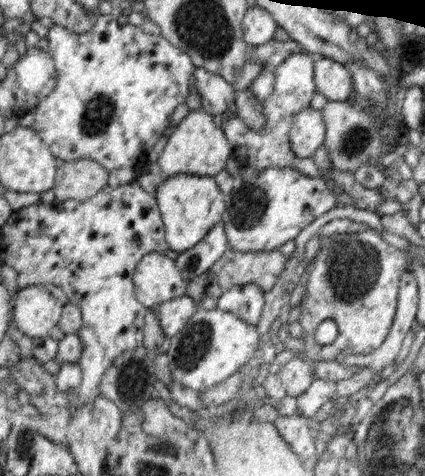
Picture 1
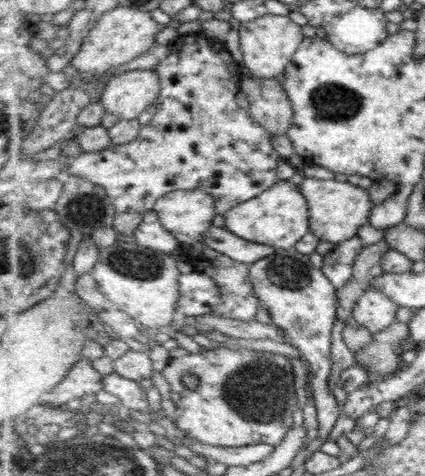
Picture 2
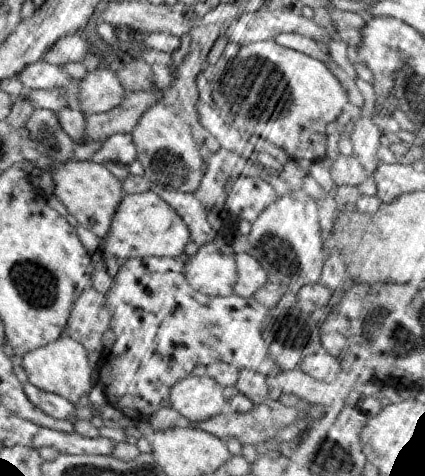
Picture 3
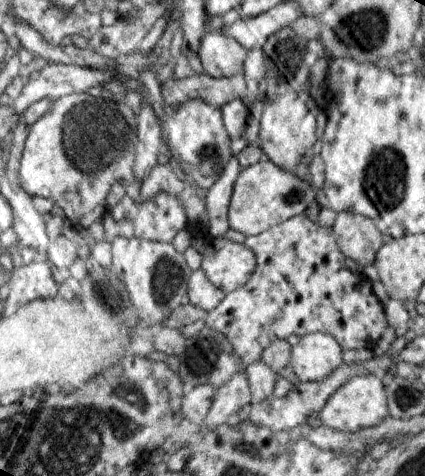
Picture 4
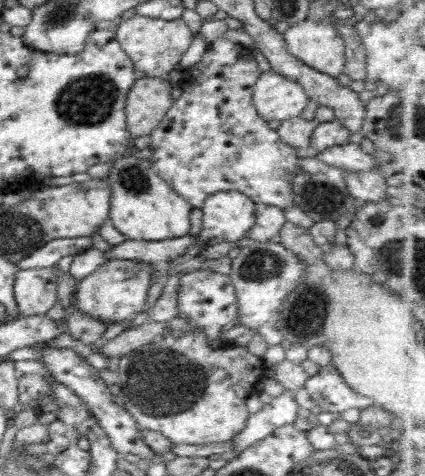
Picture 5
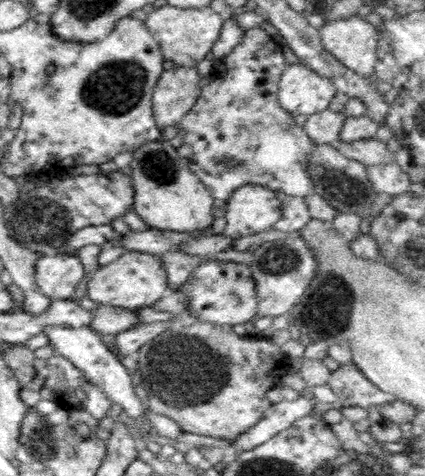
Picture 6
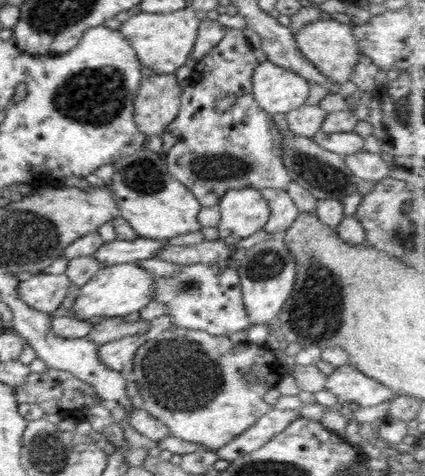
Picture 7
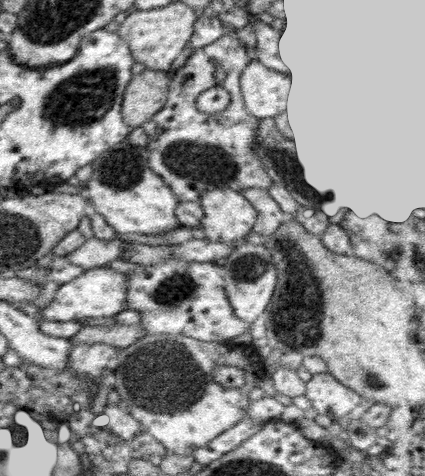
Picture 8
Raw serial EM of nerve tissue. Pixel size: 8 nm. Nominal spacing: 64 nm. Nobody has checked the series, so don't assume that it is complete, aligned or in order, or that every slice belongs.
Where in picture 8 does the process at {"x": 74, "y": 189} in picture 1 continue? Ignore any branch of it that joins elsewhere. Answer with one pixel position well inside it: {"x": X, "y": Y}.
{"x": 147, "y": 93}

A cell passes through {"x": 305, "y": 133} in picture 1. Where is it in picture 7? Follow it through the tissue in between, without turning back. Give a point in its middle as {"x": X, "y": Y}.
{"x": 44, "y": 293}

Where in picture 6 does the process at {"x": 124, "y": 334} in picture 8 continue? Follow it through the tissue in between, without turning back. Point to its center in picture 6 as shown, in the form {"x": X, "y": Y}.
{"x": 107, "y": 320}

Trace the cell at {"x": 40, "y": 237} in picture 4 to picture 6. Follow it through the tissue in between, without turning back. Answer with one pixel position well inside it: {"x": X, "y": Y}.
{"x": 278, "y": 418}

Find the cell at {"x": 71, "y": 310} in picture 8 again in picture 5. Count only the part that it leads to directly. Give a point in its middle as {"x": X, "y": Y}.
{"x": 117, "y": 293}

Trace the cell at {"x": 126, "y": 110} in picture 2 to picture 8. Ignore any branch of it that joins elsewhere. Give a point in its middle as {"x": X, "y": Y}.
{"x": 266, "y": 93}

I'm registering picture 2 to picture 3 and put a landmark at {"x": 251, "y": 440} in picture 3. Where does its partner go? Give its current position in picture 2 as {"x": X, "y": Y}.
{"x": 65, "y": 91}

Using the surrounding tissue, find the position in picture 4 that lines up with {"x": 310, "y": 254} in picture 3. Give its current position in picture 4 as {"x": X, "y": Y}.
{"x": 140, "y": 305}

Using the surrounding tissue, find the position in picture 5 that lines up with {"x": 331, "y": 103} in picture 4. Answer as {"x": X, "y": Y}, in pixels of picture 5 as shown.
{"x": 41, "y": 177}

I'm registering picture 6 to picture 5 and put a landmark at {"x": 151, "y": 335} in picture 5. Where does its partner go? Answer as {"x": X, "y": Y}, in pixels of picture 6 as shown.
{"x": 175, "y": 326}

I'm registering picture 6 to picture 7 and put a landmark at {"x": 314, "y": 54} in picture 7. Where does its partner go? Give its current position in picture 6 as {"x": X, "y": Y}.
{"x": 340, "y": 53}

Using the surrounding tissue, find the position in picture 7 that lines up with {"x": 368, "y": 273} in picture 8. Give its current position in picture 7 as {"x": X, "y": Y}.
{"x": 384, "y": 258}

